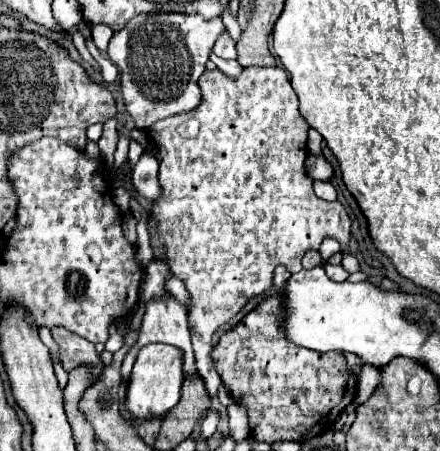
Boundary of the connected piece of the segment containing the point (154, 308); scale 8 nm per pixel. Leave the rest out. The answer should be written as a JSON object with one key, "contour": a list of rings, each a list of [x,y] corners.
{"contour":[[[165,292],[161,298],[153,298],[151,302],[147,302],[147,310],[143,316],[143,326],[141,326],[141,334],[139,334],[139,344],[131,348],[124,358],[121,366],[121,376],[126,384],[130,380],[131,370],[135,363],[137,354],[143,346],[147,346],[147,342],[167,342],[173,346],[179,346],[185,352],[183,358],[183,370],[185,372],[195,372],[195,358],[193,358],[193,350],[191,350],[191,338],[189,338],[189,326],[187,326],[187,312],[185,306],[179,304],[169,292]]]}

